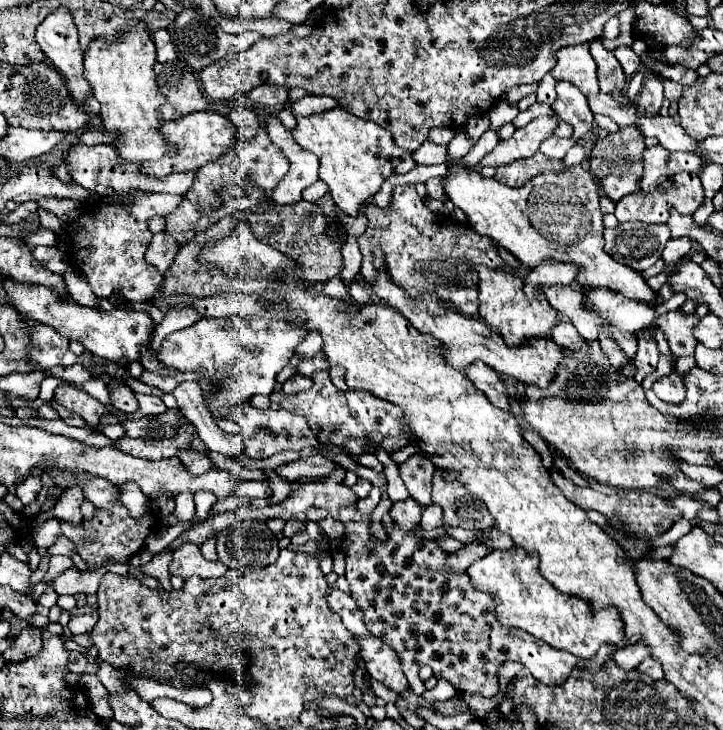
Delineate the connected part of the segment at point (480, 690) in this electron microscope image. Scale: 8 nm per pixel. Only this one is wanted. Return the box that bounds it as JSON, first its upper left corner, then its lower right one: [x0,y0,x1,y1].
[339,506,613,698]

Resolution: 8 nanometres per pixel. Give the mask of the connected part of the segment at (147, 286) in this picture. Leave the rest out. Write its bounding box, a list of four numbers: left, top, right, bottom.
[69,192,184,302]

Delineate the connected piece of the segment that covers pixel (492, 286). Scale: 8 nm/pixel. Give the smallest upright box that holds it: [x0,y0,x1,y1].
[479,266,557,348]

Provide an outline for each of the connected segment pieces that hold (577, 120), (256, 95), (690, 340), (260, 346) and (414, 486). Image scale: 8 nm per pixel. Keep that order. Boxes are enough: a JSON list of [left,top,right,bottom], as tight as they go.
[[551,82,593,142],[249,84,289,106],[647,310,699,356],[159,312,305,416],[398,454,435,504]]

